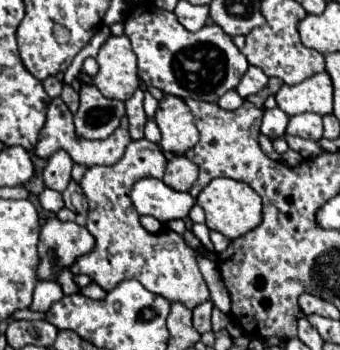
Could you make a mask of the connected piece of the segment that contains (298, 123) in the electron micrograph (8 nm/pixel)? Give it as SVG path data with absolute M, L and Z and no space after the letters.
M316 113L294 115L294 117L290 117L290 123L288 123L286 133L288 135L298 135L298 137L304 137L304 139L318 141L322 137L322 117L316 115Z

